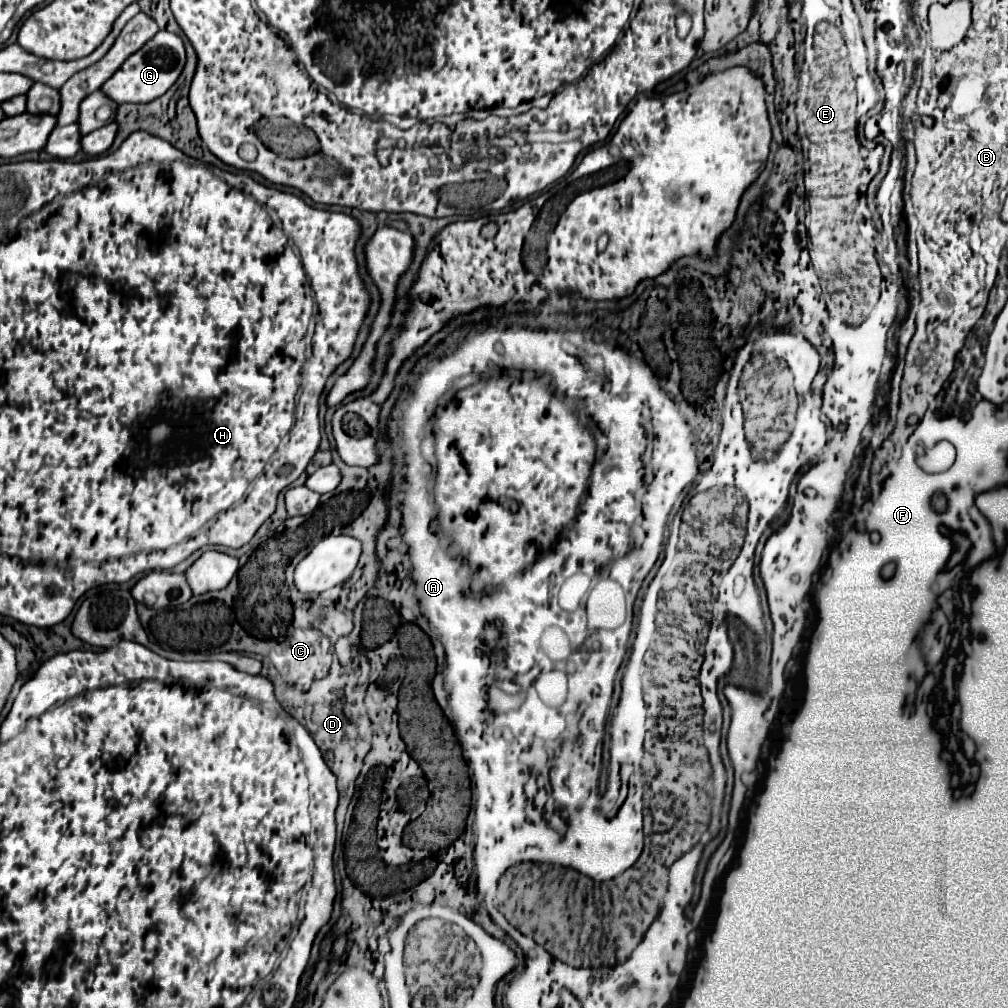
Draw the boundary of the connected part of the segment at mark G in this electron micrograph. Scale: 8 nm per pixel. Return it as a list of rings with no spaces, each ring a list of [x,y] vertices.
[[[160,30],[138,52],[134,52],[134,56],[128,56],[122,68],[118,68],[118,72],[114,72],[114,76],[110,76],[110,80],[106,80],[106,84],[102,84],[100,90],[106,92],[106,96],[110,96],[116,104],[124,102],[146,104],[162,96],[176,82],[176,78],[184,68],[184,62],[186,52],[182,40],[176,34]]]

